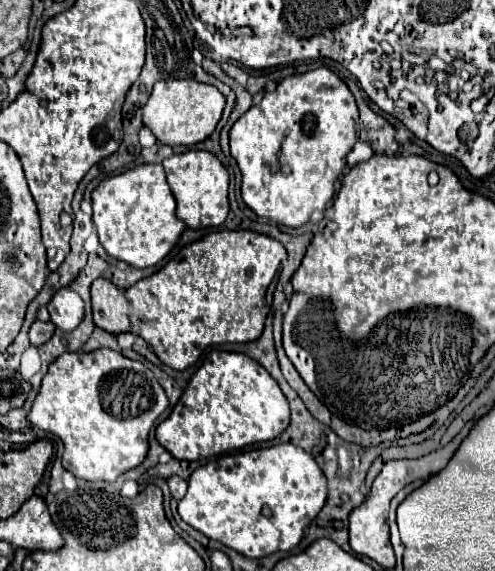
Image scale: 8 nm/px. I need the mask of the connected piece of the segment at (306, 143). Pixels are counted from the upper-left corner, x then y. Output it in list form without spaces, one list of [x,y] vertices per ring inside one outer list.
[[[317,68],[317,70],[311,70],[311,72],[305,72],[305,74],[295,74],[295,76],[289,76],[285,80],[279,82],[277,90],[275,92],[267,92],[261,100],[259,106],[253,106],[249,112],[245,112],[231,128],[229,132],[229,138],[231,138],[231,156],[235,158],[239,170],[241,170],[241,196],[243,196],[243,202],[261,218],[269,218],[273,220],[275,224],[283,224],[283,226],[291,226],[291,228],[299,228],[303,224],[309,222],[311,214],[313,212],[323,212],[329,204],[331,204],[331,198],[335,194],[335,182],[337,178],[341,176],[343,168],[345,168],[345,156],[347,152],[355,146],[355,142],[359,140],[359,112],[357,112],[357,104],[355,104],[355,98],[351,94],[351,90],[345,86],[345,82],[341,82],[331,70],[327,68]]]

